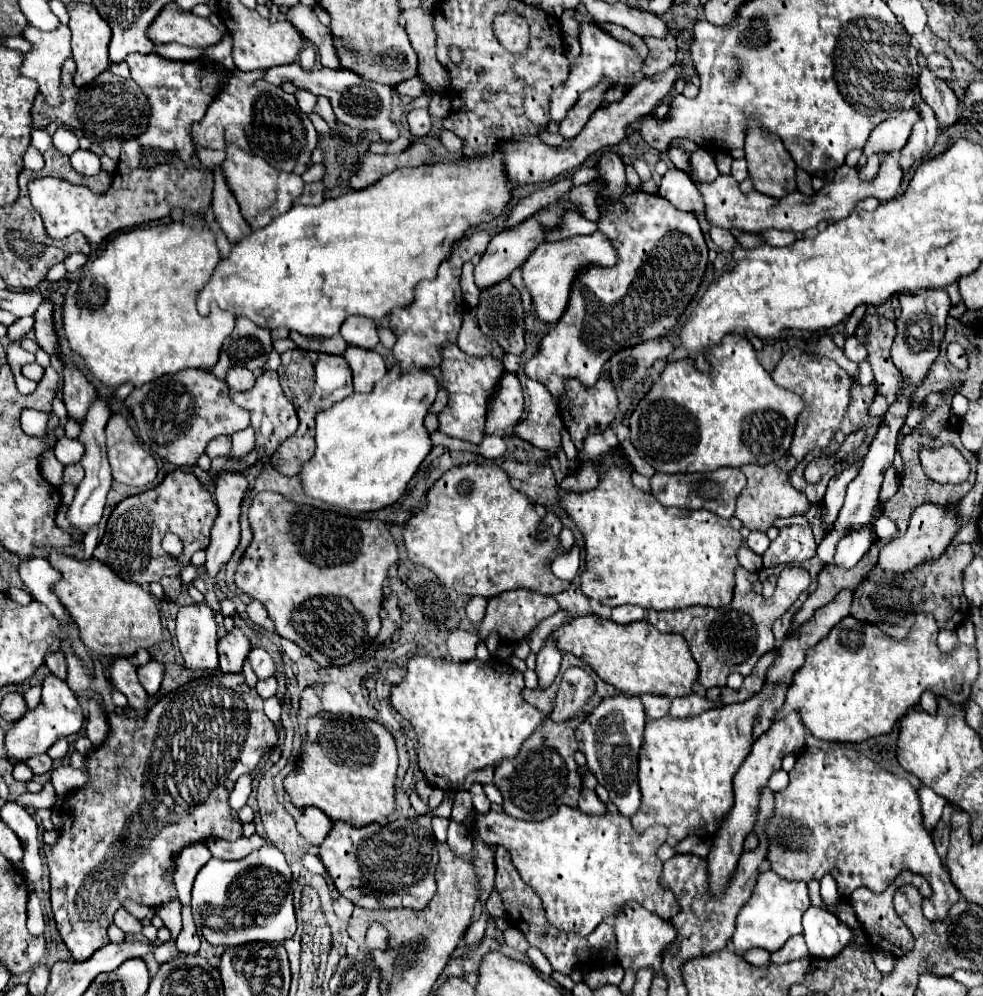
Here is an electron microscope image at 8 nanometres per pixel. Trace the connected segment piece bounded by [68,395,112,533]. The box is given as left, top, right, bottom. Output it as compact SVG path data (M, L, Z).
M96 395L96 399L92 401L84 421L82 421L82 431L78 435L80 443L84 445L84 455L80 459L80 465L84 467L86 471L86 477L84 481L78 485L78 491L76 491L76 497L70 505L70 511L68 511L68 519L72 521L74 527L78 527L82 533L88 531L90 525L96 525L100 523L100 517L102 517L102 509L104 509L104 503L106 503L106 495L112 487L112 471L110 471L110 463L108 463L108 453L106 453L106 435L104 435L104 427L110 419L110 409L108 405L104 403L104 399L100 395Z

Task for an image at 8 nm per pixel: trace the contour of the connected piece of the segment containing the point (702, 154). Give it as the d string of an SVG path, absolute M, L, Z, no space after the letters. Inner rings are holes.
M696 149L690 155L690 161L692 161L692 169L700 181L714 181L720 175L716 169L714 157L704 149Z

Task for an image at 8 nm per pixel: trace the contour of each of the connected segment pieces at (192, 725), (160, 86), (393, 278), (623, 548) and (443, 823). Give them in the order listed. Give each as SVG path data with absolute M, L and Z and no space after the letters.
M214 671L206 677L194 679L188 685L182 685L180 689L168 693L166 697L162 697L142 719L140 717L126 717L126 715L112 715L110 719L110 735L108 739L96 747L88 757L86 757L86 773L90 775L90 785L78 791L72 791L66 801L64 801L64 809L62 809L62 819L64 819L64 827L60 831L60 839L56 845L50 845L44 849L46 855L46 863L48 863L48 871L50 871L50 899L52 899L52 913L54 919L58 923L58 931L64 939L64 943L68 945L74 961L84 961L90 955L94 955L94 951L98 951L100 947L108 945L108 927L112 925L112 917L114 913L124 905L126 899L132 899L140 905L146 907L162 907L166 903L170 903L172 899L176 899L176 889L172 883L172 877L168 875L168 869L174 861L174 857L178 857L178 853L192 845L192 843L204 843L210 839L228 839L228 841L236 841L242 837L242 821L238 819L236 811L230 807L228 797L234 789L234 783L238 777L250 773L256 769L258 761L272 749L272 745L278 741L278 735L270 723L270 719L266 717L266 713L262 711L262 703L264 699L256 693L256 689L248 689L244 675L242 673L220 673Z
M154 51L148 55L132 53L126 57L126 63L130 65L132 79L138 83L138 87L148 99L148 105L150 105L148 127L144 133L136 135L134 139L124 141L112 187L104 195L96 195L88 187L72 185L64 179L54 179L54 177L42 177L42 179L34 179L28 183L30 201L34 209L40 213L44 227L52 239L66 239L68 235L80 231L86 235L86 239L92 245L98 245L114 231L164 219L170 215L174 207L180 207L182 211L192 213L192 215L206 215L210 209L214 177L212 177L212 171L204 169L198 161L196 149L190 139L190 125L202 119L204 111L208 109L212 99L218 95L222 75L224 75L224 65L208 57L194 59L194 61L168 61Z
M472 157L472 159L460 159L460 161L452 161L452 163L426 163L420 167L402 167L392 171L390 175L384 175L380 181L376 181L374 185L368 185L360 191L352 191L346 195L340 195L336 199L326 199L324 203L316 205L316 207L304 207L304 205L294 205L290 211L286 211L284 215L276 217L276 221L272 221L268 227L258 229L254 233L250 233L248 237L244 237L240 243L232 245L230 257L226 261L220 261L210 283L206 285L204 291L200 291L198 295L198 313L200 315L208 315L210 313L210 305L216 301L216 305L220 309L232 311L234 315L246 315L250 317L256 325L260 327L268 327L268 329L276 329L276 327L288 327L288 329L296 329L300 335L308 335L308 337L332 337L340 331L340 325L344 323L346 317L350 315L364 315L370 319L382 319L386 315L392 313L394 307L408 307L414 301L414 289L422 279L434 279L438 273L438 265L450 257L452 247L456 241L462 241L464 233L480 223L488 223L494 217L504 213L504 207L510 203L512 199L512 187L508 185L508 175L504 169L504 161L500 157Z
M616 461L610 469L602 469L598 485L592 491L560 491L560 507L584 537L586 569L580 575L582 593L608 607L630 603L656 611L692 605L708 605L714 609L728 605L734 593L734 569L738 567L736 549L742 543L742 535L732 529L726 519L708 509L690 511L660 505L658 499L636 489L630 475L632 469Z
M434 816L432 818L432 830L436 840L440 843L446 842L450 819Z

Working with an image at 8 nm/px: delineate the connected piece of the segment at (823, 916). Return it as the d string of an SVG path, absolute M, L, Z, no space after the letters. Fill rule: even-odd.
M810 907L804 913L804 939L812 957L832 959L850 943L852 931L836 915Z

